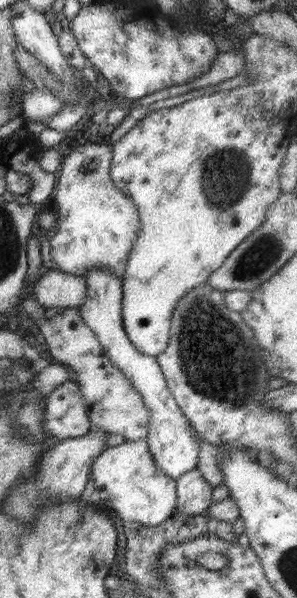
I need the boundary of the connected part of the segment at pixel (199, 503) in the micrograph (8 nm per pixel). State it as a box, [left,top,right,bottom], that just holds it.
[176,467,213,517]

